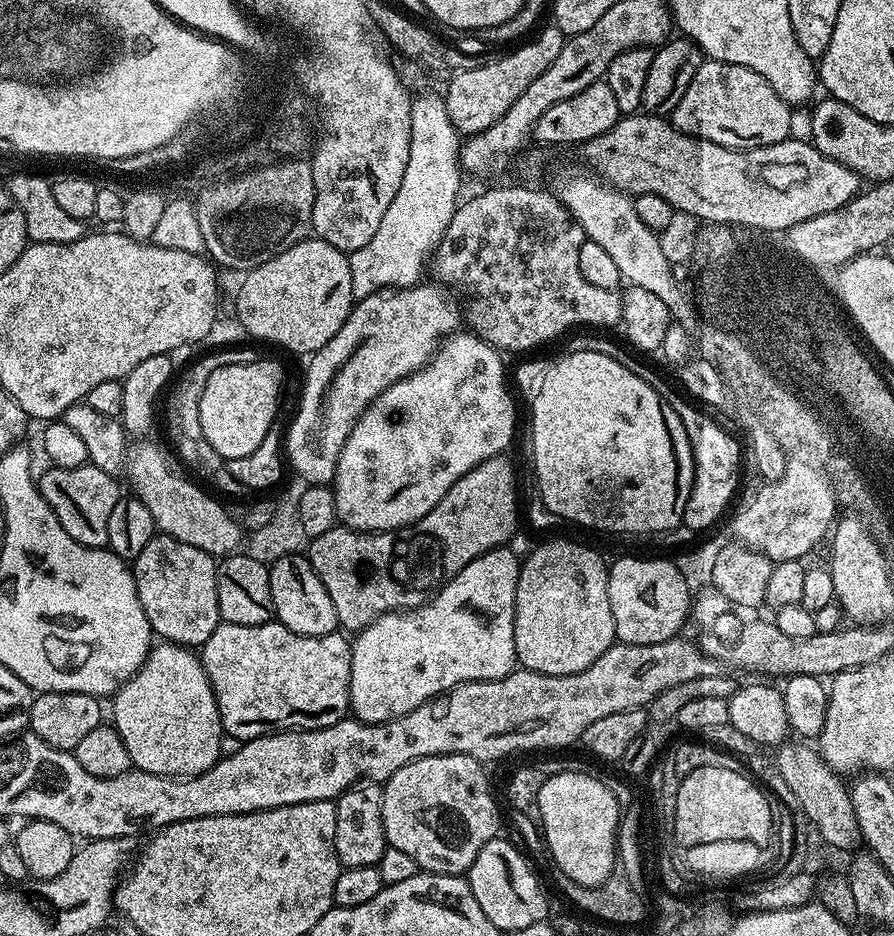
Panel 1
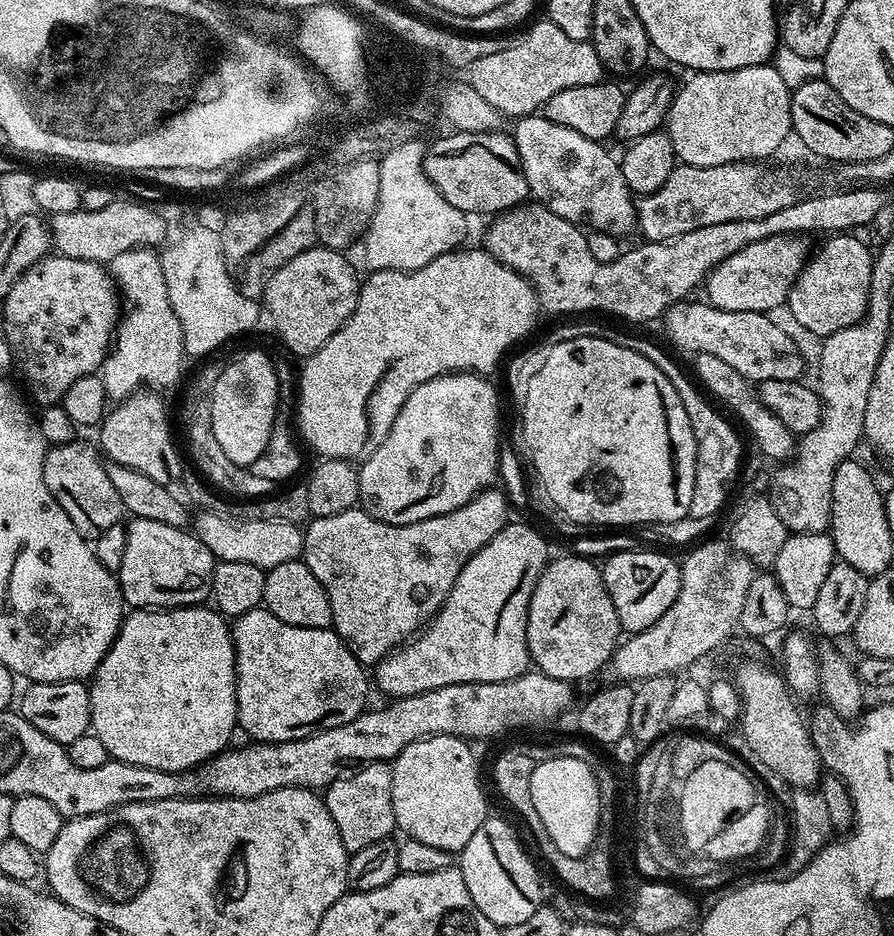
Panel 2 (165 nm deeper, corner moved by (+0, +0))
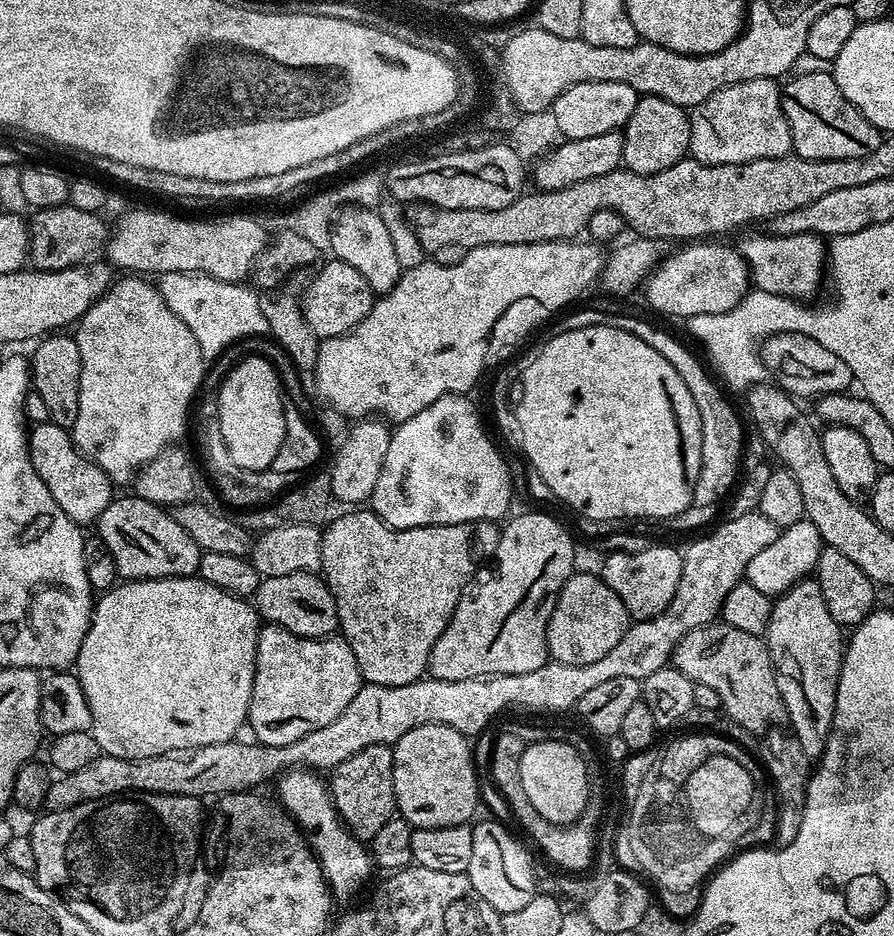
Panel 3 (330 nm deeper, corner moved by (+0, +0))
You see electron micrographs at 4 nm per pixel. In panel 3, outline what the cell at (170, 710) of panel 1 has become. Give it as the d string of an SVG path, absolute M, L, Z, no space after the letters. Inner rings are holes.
M199 575L175 576L174 578L154 578L153 580L125 580L117 583L115 588L109 588L95 601L92 609L92 621L86 630L86 638L82 638L82 646L76 655L74 671L76 677L82 682L82 690L86 694L86 702L90 702L90 718L92 719L91 734L98 742L101 753L114 758L154 758L154 754L166 754L166 750L186 750L187 748L201 748L214 746L233 739L236 729L248 718L248 707L254 690L254 670L256 669L256 655L258 654L258 634L262 627L260 613L257 612L255 603L249 602L245 597L235 596L226 590L218 590L218 586L210 586L210 582L201 580Z

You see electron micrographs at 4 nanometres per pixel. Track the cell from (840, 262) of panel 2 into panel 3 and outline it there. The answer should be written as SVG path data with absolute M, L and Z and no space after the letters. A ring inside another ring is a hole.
M812 232L806 234L790 234L789 236L748 236L738 244L740 257L748 264L748 274L751 283L759 291L790 296L793 298L812 298L820 288L820 283L826 280L826 240L825 237L815 236Z

